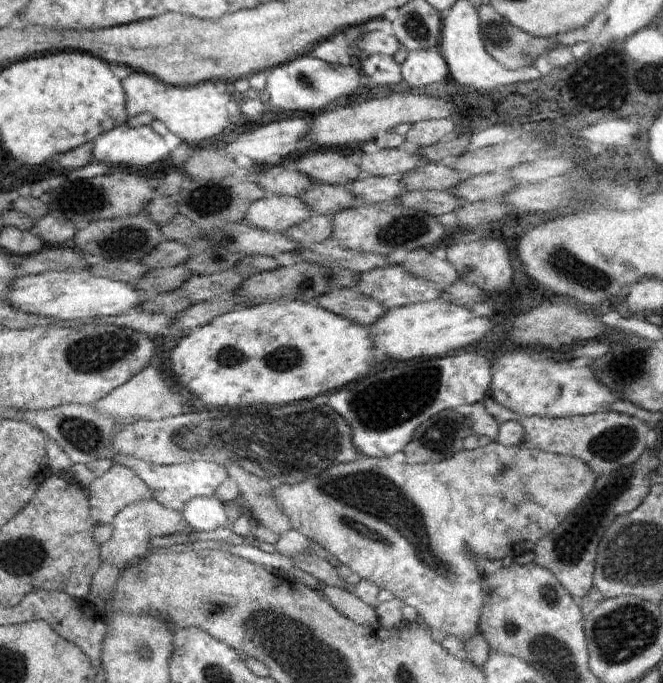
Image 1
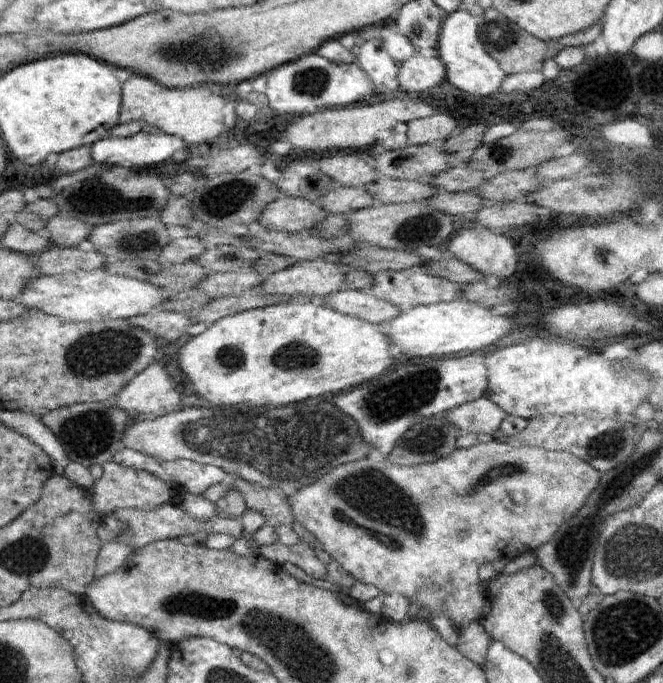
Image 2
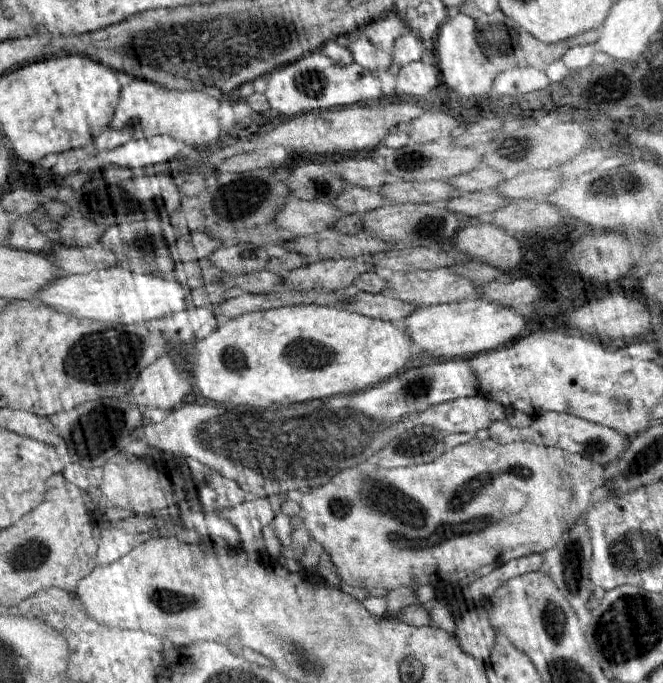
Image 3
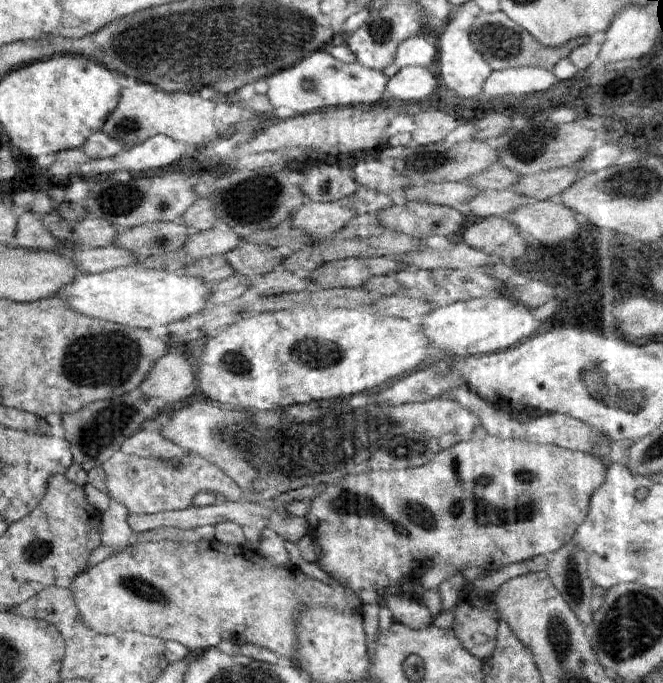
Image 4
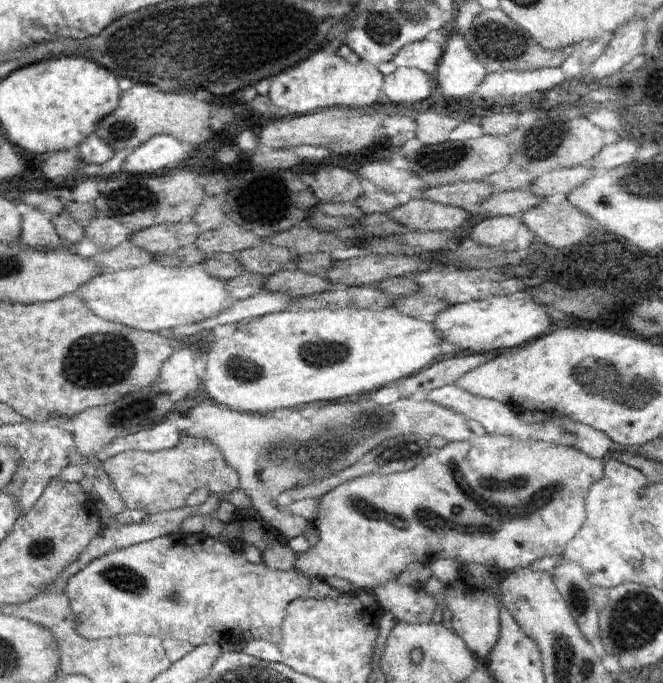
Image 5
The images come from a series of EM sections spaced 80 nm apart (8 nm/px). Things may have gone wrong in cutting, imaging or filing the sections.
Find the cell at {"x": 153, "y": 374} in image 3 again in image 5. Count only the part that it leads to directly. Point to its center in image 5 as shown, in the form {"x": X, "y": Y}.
{"x": 178, "y": 372}

